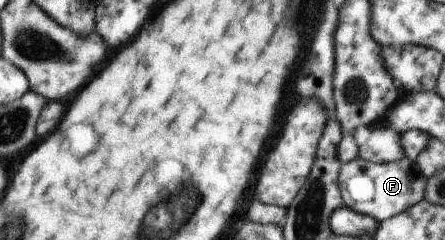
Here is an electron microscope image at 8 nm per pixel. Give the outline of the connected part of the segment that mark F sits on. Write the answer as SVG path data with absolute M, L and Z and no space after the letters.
M357 157L342 163L338 184L347 208L371 216L379 223L417 204L424 198L427 190L426 178L418 169L416 160L409 160L407 157L388 163L376 163Z

